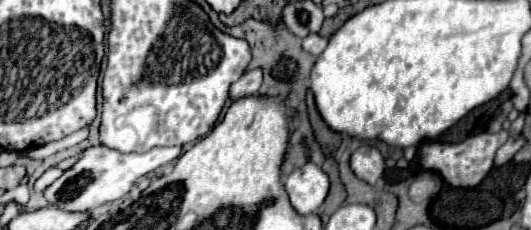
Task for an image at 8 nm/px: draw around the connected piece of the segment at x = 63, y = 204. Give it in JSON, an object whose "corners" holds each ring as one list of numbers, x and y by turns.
{"corners":[[95,145,95,147,87,147,75,161,73,167,69,167,67,171,63,171,63,175,51,183,43,195,49,201,49,205,55,205,63,211,95,211,97,207,121,199,123,195,129,193,129,189,133,187,133,183,147,175,153,173,157,167,171,163,173,159,177,159,181,153,181,147,153,147,147,153,119,153,119,151,111,151,109,147,103,145]]}

